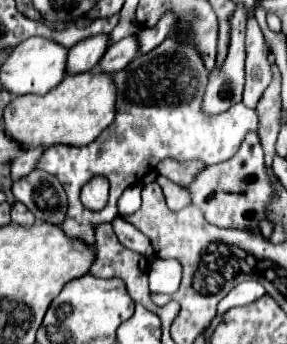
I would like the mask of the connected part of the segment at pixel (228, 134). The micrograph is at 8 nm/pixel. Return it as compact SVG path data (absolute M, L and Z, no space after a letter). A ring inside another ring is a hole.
M168 37L158 49L142 57L134 57L122 71L114 73L116 85L116 119L108 125L90 145L70 147L54 145L54 149L44 149L36 169L54 175L66 189L68 195L68 215L62 231L70 239L80 239L82 243L94 247L94 229L102 221L114 221L118 217L118 199L126 187L136 185L146 173L166 159L200 159L206 165L222 163L234 157L242 145L246 133L256 131L258 117L256 111L244 107L242 102L220 113L220 117L206 117L202 113L202 93L208 83L208 73L198 59L194 45L188 41L178 41ZM96 175L102 175L110 183L108 205L94 213L80 203L82 187Z

